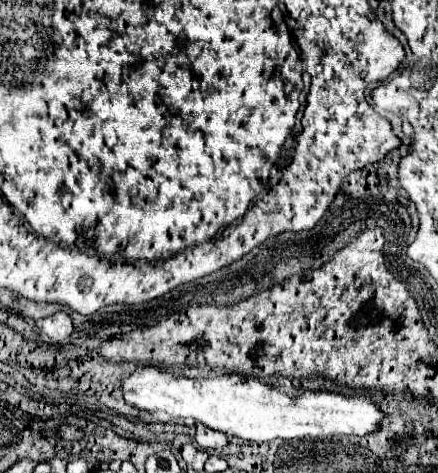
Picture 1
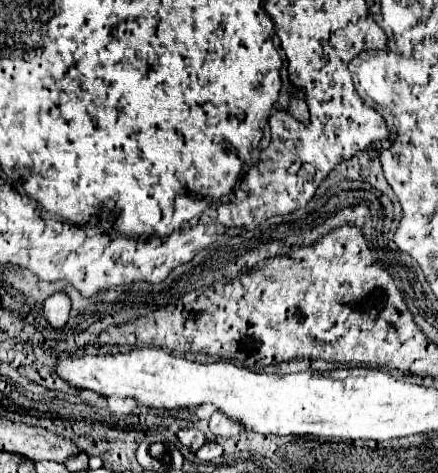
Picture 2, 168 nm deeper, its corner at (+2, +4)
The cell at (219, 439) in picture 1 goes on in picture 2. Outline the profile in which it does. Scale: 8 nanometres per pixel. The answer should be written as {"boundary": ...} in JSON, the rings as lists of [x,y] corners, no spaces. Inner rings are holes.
{"boundary":[[[216,410],[210,418],[210,430],[216,436],[238,436],[244,430],[244,424],[228,418],[222,410]]]}

